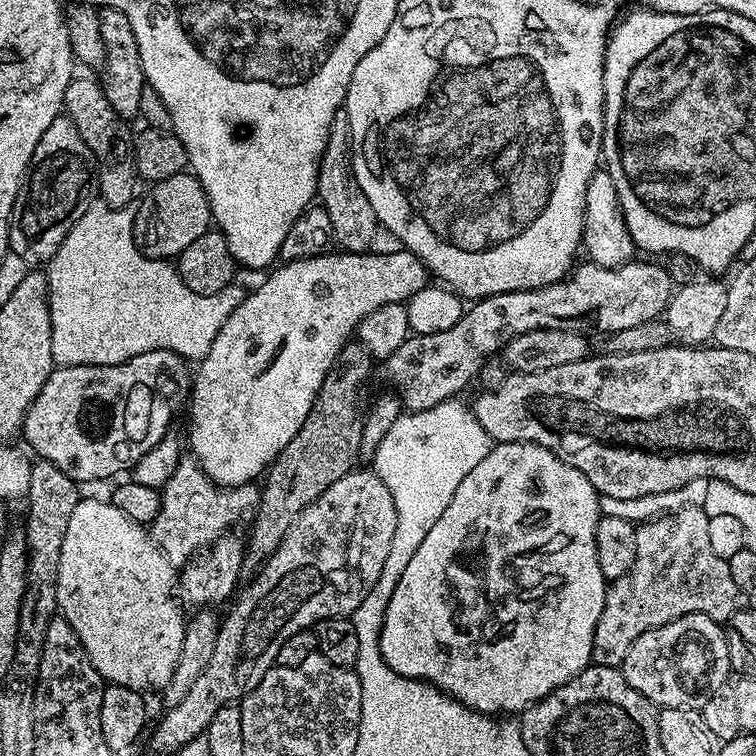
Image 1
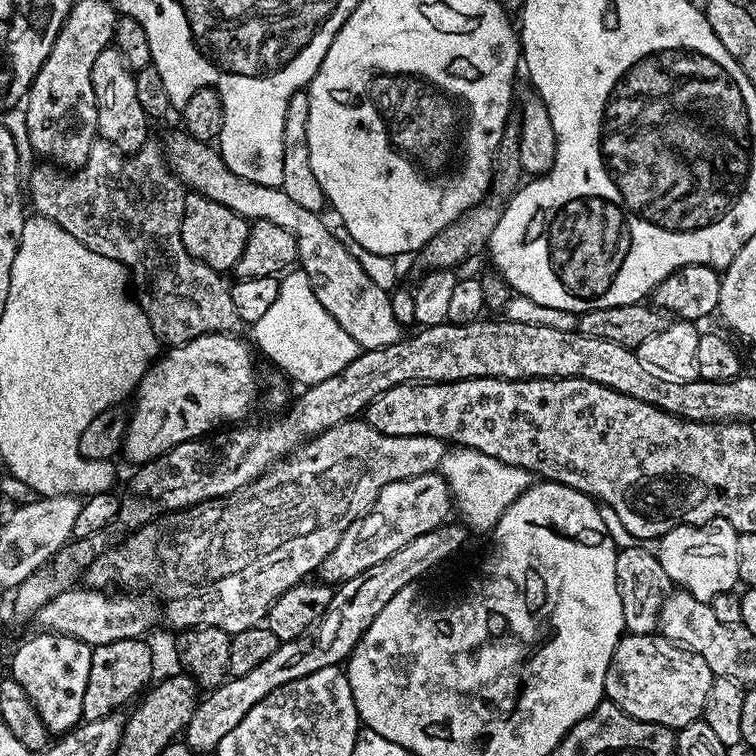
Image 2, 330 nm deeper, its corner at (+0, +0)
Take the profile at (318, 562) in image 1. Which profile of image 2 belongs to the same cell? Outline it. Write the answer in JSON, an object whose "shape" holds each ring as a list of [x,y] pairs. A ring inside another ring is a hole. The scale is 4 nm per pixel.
{"shape":[[[436,472],[390,482],[390,486],[386,486],[382,494],[378,494],[372,511],[355,520],[346,530],[346,534],[342,534],[338,546],[334,546],[330,554],[326,554],[318,569],[319,579],[329,586],[339,586],[354,578],[354,574],[370,570],[370,566],[382,562],[382,558],[390,558],[390,554],[402,550],[406,542],[419,538],[426,534],[426,530],[434,530],[439,524],[445,523],[453,508],[448,484],[444,477]]]}

